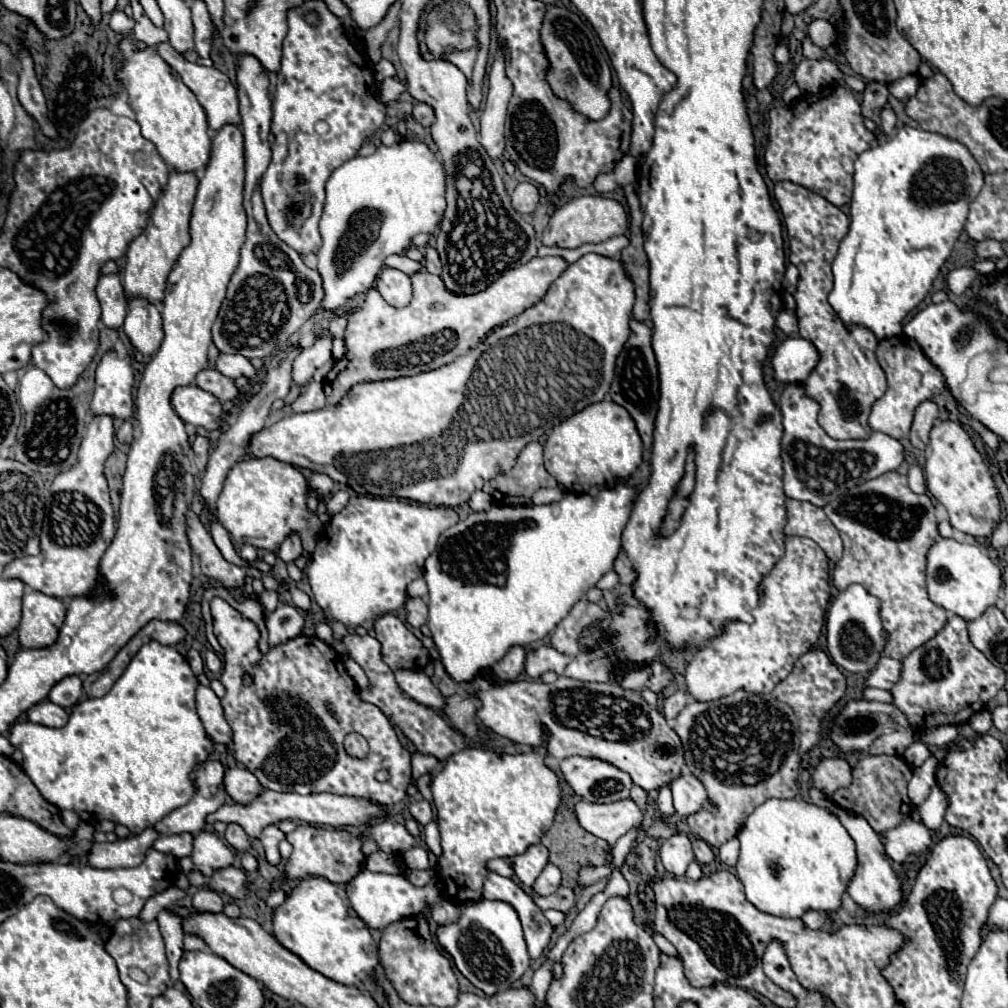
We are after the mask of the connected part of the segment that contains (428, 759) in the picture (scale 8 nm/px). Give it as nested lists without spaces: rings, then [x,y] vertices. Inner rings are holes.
[[[414,754],[412,756],[412,782],[410,782],[410,788],[408,788],[408,794],[414,794],[416,792],[416,780],[424,774],[432,774],[434,768],[438,766],[438,760],[432,758],[432,756],[424,756],[424,754]]]

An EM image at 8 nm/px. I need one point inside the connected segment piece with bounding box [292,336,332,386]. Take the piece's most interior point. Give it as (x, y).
(309, 359)

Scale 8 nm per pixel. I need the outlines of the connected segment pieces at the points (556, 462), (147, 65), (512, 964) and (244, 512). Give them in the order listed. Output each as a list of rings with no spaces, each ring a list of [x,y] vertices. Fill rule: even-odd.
[[[602,400],[570,416],[554,428],[544,444],[544,466],[568,492],[588,492],[592,486],[608,486],[634,474],[642,464],[642,438],[632,416],[620,404]]]
[[[124,36],[118,46],[124,62],[116,70],[116,80],[124,84],[126,102],[136,114],[142,136],[154,142],[160,156],[172,168],[182,172],[198,172],[200,168],[204,168],[210,156],[208,120],[194,92],[186,88],[186,84],[182,84],[182,78],[174,74],[170,64],[166,64],[166,60],[162,60],[162,56],[154,52],[154,46],[140,50],[138,42],[132,36]]]
[[[472,900],[460,904],[460,918],[450,924],[440,924],[436,930],[438,944],[446,950],[456,968],[486,996],[506,992],[530,966],[526,952],[526,940],[522,936],[522,924],[518,912],[510,904],[500,900]]]
[[[246,458],[230,468],[216,502],[216,518],[238,542],[274,550],[282,540],[286,540],[286,536],[290,536],[290,532],[298,532],[298,536],[302,536],[304,550],[314,552],[316,538],[323,530],[320,527],[327,518],[323,516],[320,520],[320,515],[308,508],[306,498],[306,478],[298,468],[276,458]]]

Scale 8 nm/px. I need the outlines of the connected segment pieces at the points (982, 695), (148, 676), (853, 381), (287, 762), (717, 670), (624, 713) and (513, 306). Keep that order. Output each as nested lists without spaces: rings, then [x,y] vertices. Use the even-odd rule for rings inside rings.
[[[952,616],[946,626],[902,660],[902,680],[890,690],[894,704],[908,716],[916,728],[940,724],[964,724],[968,718],[986,708],[1006,684],[1006,672],[990,664],[974,644],[970,644],[968,622]]]
[[[152,640],[138,650],[106,696],[78,702],[64,728],[16,722],[8,734],[8,740],[14,746],[10,758],[22,766],[38,792],[60,810],[72,810],[92,826],[100,820],[112,820],[124,824],[132,834],[142,834],[162,820],[162,816],[190,800],[194,786],[188,774],[212,752],[214,744],[206,738],[194,706],[196,686],[198,680],[182,654]]]
[[[778,182],[774,186],[774,198],[782,210],[788,230],[790,262],[800,270],[798,288],[794,294],[798,304],[796,316],[800,336],[810,340],[820,352],[818,366],[804,382],[806,394],[820,402],[818,422],[832,438],[868,438],[870,408],[886,390],[884,372],[874,356],[878,338],[864,326],[848,328],[828,304],[828,292],[832,286],[830,266],[838,254],[842,236],[846,236],[846,228],[850,228],[850,220],[840,208],[824,200],[820,194],[792,182]]]
[[[296,636],[292,640],[288,640],[286,644],[278,644],[274,646],[266,656],[258,656],[258,664],[254,664],[254,668],[248,668],[248,670],[242,670],[240,664],[230,664],[230,662],[224,662],[224,670],[222,670],[222,678],[220,682],[224,684],[226,688],[226,696],[222,698],[222,708],[224,708],[224,716],[234,732],[232,736],[232,752],[234,752],[234,758],[238,762],[242,762],[260,782],[264,788],[268,790],[274,790],[274,792],[300,792],[300,794],[310,794],[310,792],[330,792],[330,794],[338,794],[338,796],[354,796],[354,798],[368,798],[368,800],[374,800],[374,802],[380,802],[380,804],[396,804],[400,800],[406,798],[406,786],[408,786],[408,780],[410,780],[410,754],[402,748],[402,744],[398,742],[398,736],[394,734],[394,728],[392,724],[388,722],[388,718],[380,712],[380,708],[376,708],[374,704],[368,704],[368,702],[362,702],[358,696],[356,696],[356,684],[354,680],[348,676],[344,664],[342,664],[342,658],[338,656],[338,652],[328,646],[324,640],[318,640],[316,636]],[[244,676],[252,676],[252,684],[242,684]],[[350,732],[358,732],[358,734],[364,734],[364,738],[368,740],[370,744],[370,754],[366,760],[352,760],[350,756],[346,756],[344,752],[344,746],[342,746],[342,740],[346,734]],[[378,770],[388,770],[388,782],[378,782],[374,776]]]
[[[788,536],[786,556],[774,566],[774,570],[764,580],[762,588],[764,588],[764,598],[758,610],[754,612],[754,624],[730,622],[724,628],[724,634],[714,638],[708,648],[694,652],[690,664],[686,666],[686,690],[696,700],[716,700],[736,690],[770,694],[774,686],[792,672],[794,662],[818,642],[824,626],[826,606],[830,600],[830,566],[826,552],[814,540]]]
[[[480,672],[472,682],[464,684],[468,694],[474,694],[482,700],[482,708],[478,710],[478,718],[496,734],[526,744],[532,748],[546,746],[548,756],[556,760],[564,760],[568,756],[586,756],[586,758],[598,758],[606,760],[608,764],[614,764],[622,772],[628,772],[632,782],[646,792],[658,790],[666,784],[670,784],[674,778],[680,776],[684,766],[684,750],[678,734],[668,726],[662,712],[652,708],[636,690],[626,690],[616,682],[600,684],[600,682],[582,682],[566,676],[558,676],[554,684],[544,682],[508,682],[508,684],[496,684],[492,680],[492,672]]]
[[[532,258],[530,262],[504,272],[486,290],[470,296],[450,292],[442,284],[440,276],[420,270],[412,274],[414,298],[404,308],[386,304],[382,294],[376,288],[370,288],[366,302],[350,316],[344,332],[346,352],[324,380],[328,402],[338,404],[342,396],[360,382],[416,376],[418,372],[428,372],[450,364],[458,356],[464,356],[470,348],[478,346],[492,328],[518,316],[528,306],[534,306],[564,270],[566,262],[562,258]]]

